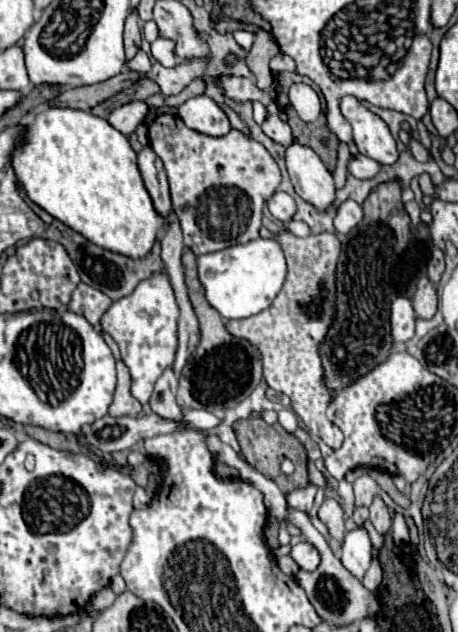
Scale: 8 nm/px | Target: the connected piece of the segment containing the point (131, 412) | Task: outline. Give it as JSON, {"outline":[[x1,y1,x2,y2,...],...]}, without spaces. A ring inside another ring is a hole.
{"outline":[[123,360,117,362,117,390,113,404,109,406,111,416,137,416,141,412,141,402,131,394,131,374]]}

